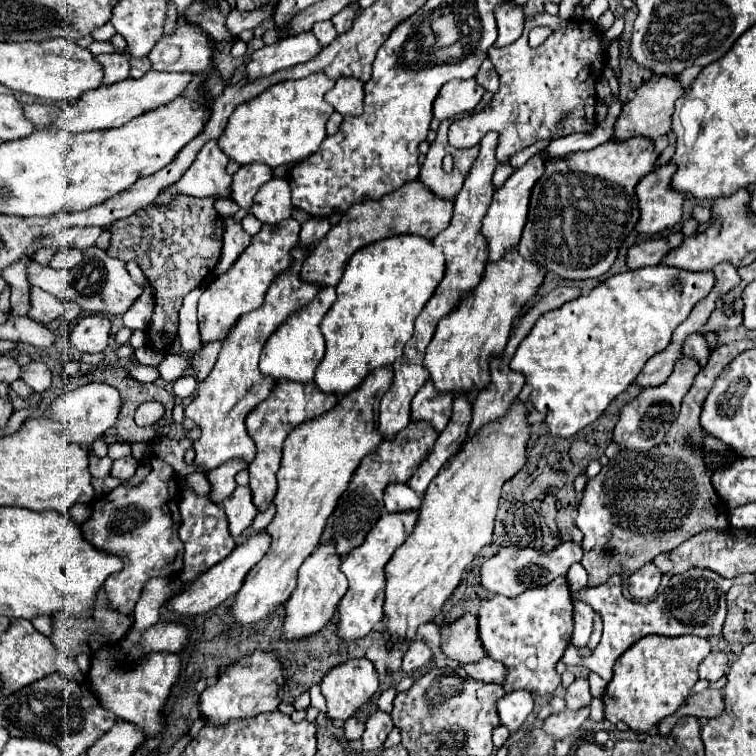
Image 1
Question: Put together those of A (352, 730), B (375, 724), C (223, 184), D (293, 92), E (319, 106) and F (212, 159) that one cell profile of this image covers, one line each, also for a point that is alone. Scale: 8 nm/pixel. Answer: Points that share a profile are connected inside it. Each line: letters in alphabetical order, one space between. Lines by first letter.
A
B
C F
D E

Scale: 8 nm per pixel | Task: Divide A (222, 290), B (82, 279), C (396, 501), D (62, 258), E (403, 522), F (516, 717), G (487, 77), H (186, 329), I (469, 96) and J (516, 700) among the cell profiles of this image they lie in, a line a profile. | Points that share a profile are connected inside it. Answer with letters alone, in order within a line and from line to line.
A
B
C
D
E
F J
G
H
I

